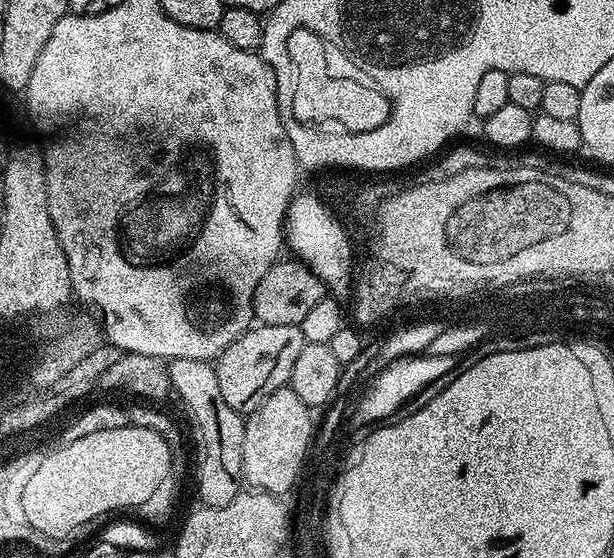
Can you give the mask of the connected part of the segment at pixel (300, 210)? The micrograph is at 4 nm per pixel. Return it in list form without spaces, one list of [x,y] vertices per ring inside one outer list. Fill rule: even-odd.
[[[303,191],[296,192],[287,206],[284,242],[288,250],[291,249],[291,253],[322,281],[326,292],[345,303],[353,295],[355,249],[352,239],[350,241],[344,227],[325,203],[327,201],[319,197]]]

